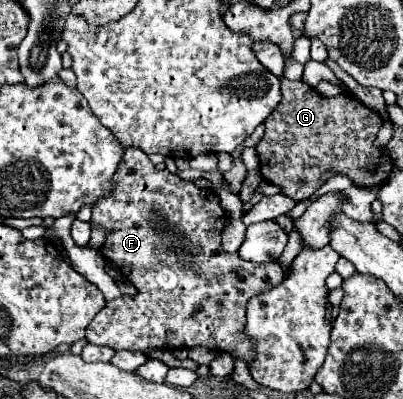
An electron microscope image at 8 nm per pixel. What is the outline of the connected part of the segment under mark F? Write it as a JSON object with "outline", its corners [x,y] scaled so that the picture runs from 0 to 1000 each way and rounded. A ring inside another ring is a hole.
{"outline":[[[313,373],[308,378],[308,404],[293,424],[293,434],[283,439],[283,479],[248,499],[233,519],[228,519],[228,554],[243,559],[243,564],[258,564],[263,574],[263,609],[258,619],[248,624],[248,634],[283,654],[293,669],[298,669],[298,684],[308,699],[323,699],[323,709],[337,714],[342,734],[337,739],[298,739],[278,754],[263,759],[263,769],[233,794],[233,805],[218,815],[213,825],[213,850],[218,860],[233,860],[233,865],[268,865],[288,880],[298,875],[318,875],[318,880],[352,880],[362,885],[362,875],[392,875],[392,870],[407,870],[407,875],[442,875],[442,870],[516,870],[526,880],[566,880],[566,885],[581,885],[581,890],[596,890],[610,910],[625,905],[630,895],[630,865],[620,865],[615,845],[605,840],[605,815],[610,815],[610,759],[620,744],[640,739],[640,734],[655,734],[665,724],[675,724],[680,714],[690,714],[705,694],[705,679],[695,674],[690,659],[660,659],[660,664],[630,664],[620,654],[605,654],[591,644],[591,634],[561,634],[546,614],[546,579],[556,574],[561,564],[561,539],[556,539],[556,524],[546,519],[546,494],[536,484],[526,484],[521,474],[496,474],[486,469],[481,459],[467,459],[467,454],[452,454],[442,449],[437,439],[417,434],[417,429],[387,429],[387,419],[377,414],[377,404],[367,398],[362,383],[352,383],[347,373]]]}

